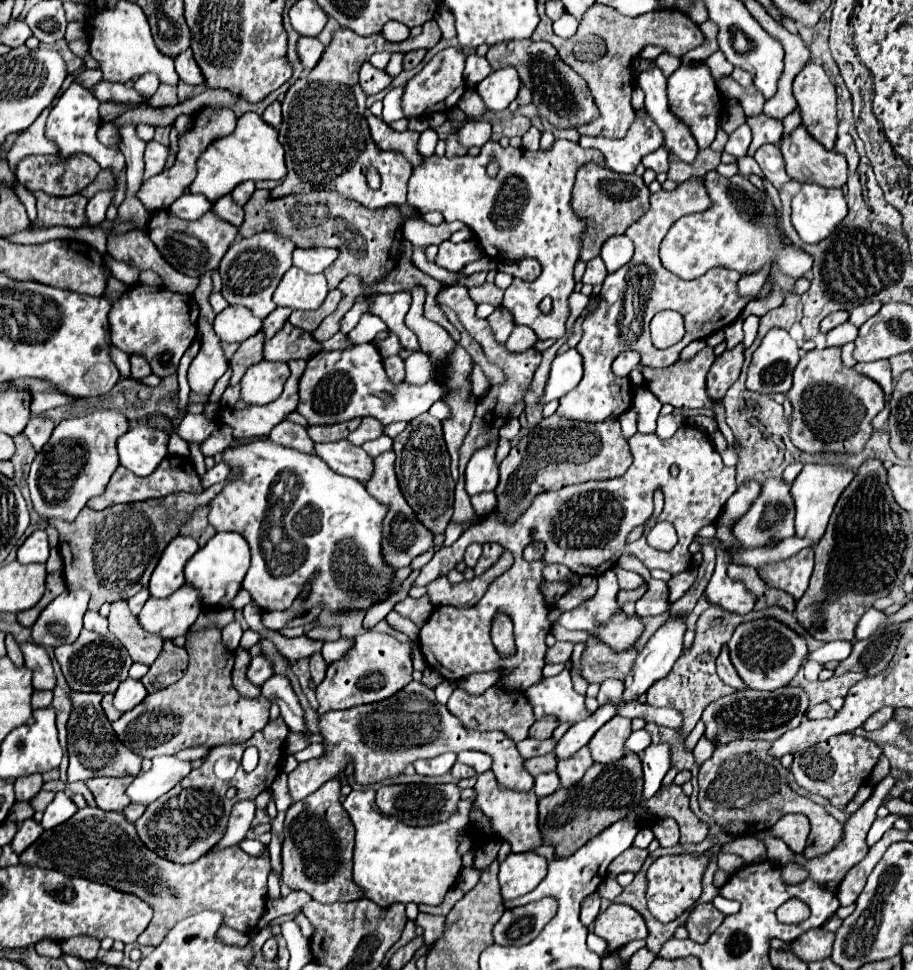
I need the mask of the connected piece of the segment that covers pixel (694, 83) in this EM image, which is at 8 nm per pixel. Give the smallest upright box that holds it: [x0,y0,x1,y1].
[667,64,721,148]

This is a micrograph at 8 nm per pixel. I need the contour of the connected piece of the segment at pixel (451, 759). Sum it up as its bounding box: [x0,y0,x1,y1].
[413,752,457,776]

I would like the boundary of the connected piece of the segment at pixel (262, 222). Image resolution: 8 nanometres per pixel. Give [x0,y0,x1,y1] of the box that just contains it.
[239,190,401,332]

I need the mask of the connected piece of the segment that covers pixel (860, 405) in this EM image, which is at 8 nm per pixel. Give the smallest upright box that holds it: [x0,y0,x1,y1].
[787,348,883,454]

